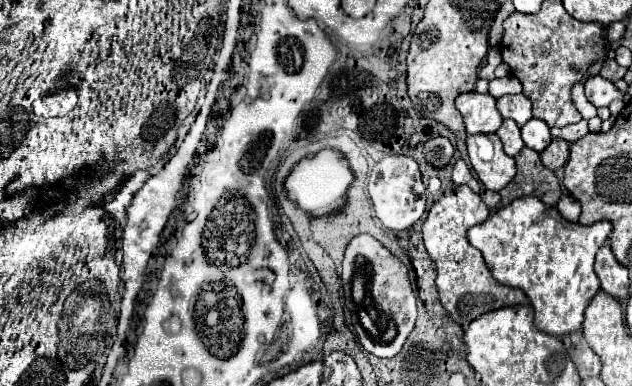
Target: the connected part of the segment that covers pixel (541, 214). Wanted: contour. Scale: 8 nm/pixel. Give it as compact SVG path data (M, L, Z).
M537 197L515 199L507 207L495 211L487 221L467 231L469 243L483 253L491 275L507 287L517 287L525 291L535 309L535 327L557 337L581 329L583 311L591 301L591 297L599 291L599 279L593 269L595 253L609 239L609 235L611 235L609 221L597 221L593 225L571 223L555 207L545 205Z

